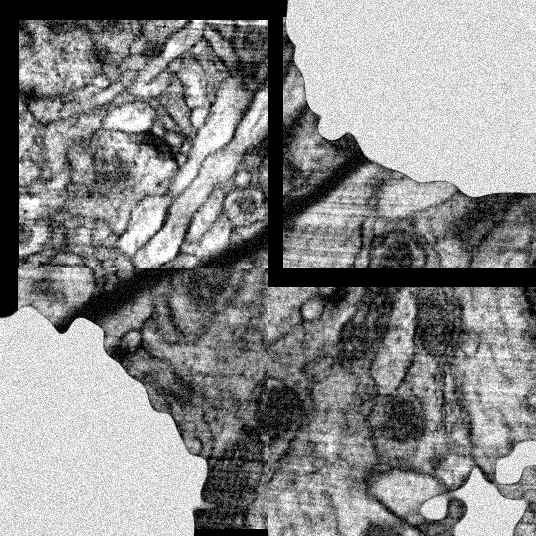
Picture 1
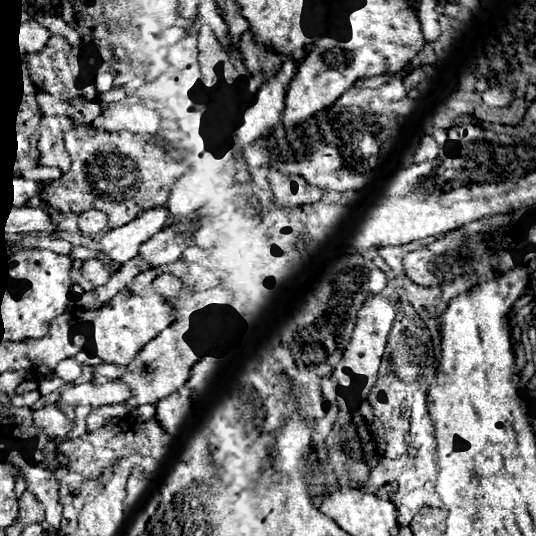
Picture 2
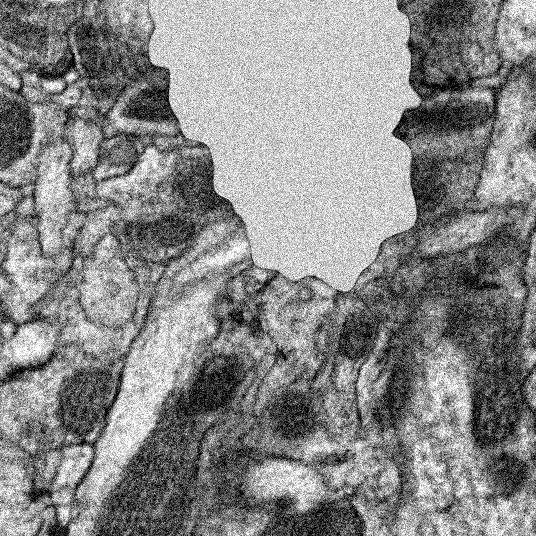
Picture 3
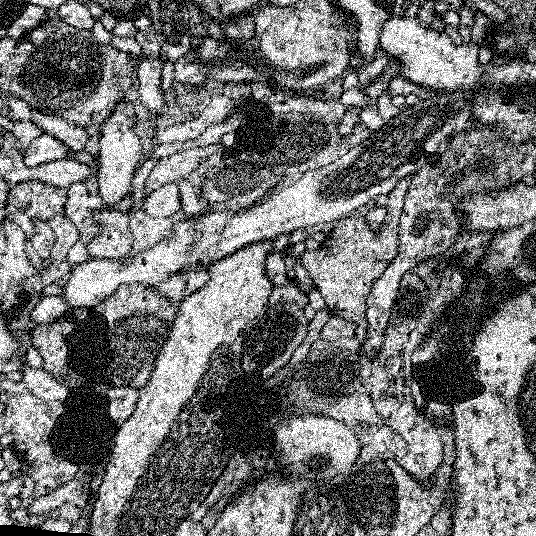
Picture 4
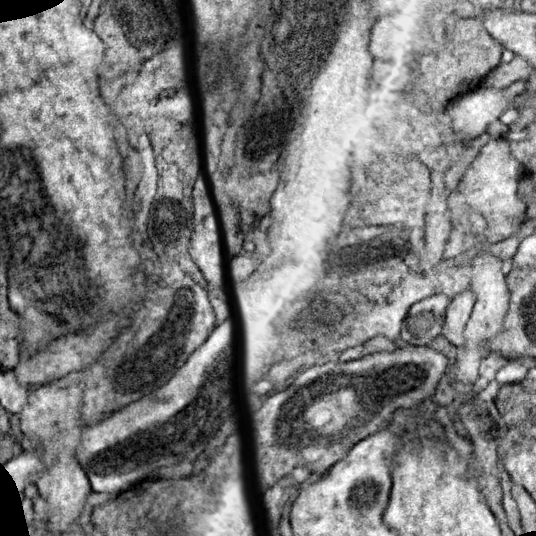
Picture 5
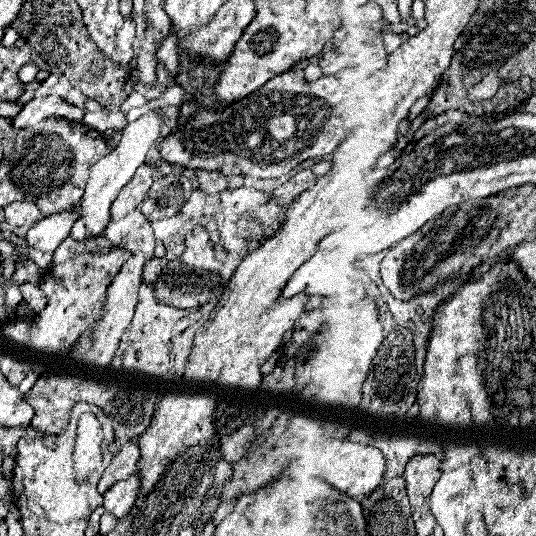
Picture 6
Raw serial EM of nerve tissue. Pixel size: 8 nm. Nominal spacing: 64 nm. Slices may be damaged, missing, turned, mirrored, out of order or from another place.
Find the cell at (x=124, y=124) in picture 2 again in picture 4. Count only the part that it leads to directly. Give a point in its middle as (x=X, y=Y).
(x=29, y=18)

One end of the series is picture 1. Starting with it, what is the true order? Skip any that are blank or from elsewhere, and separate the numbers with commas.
1, 2, 6, 5, 3, 4

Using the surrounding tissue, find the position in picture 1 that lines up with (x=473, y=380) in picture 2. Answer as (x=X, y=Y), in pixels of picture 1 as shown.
(x=498, y=345)

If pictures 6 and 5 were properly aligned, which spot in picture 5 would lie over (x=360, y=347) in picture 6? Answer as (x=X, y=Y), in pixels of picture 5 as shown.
(x=205, y=240)

